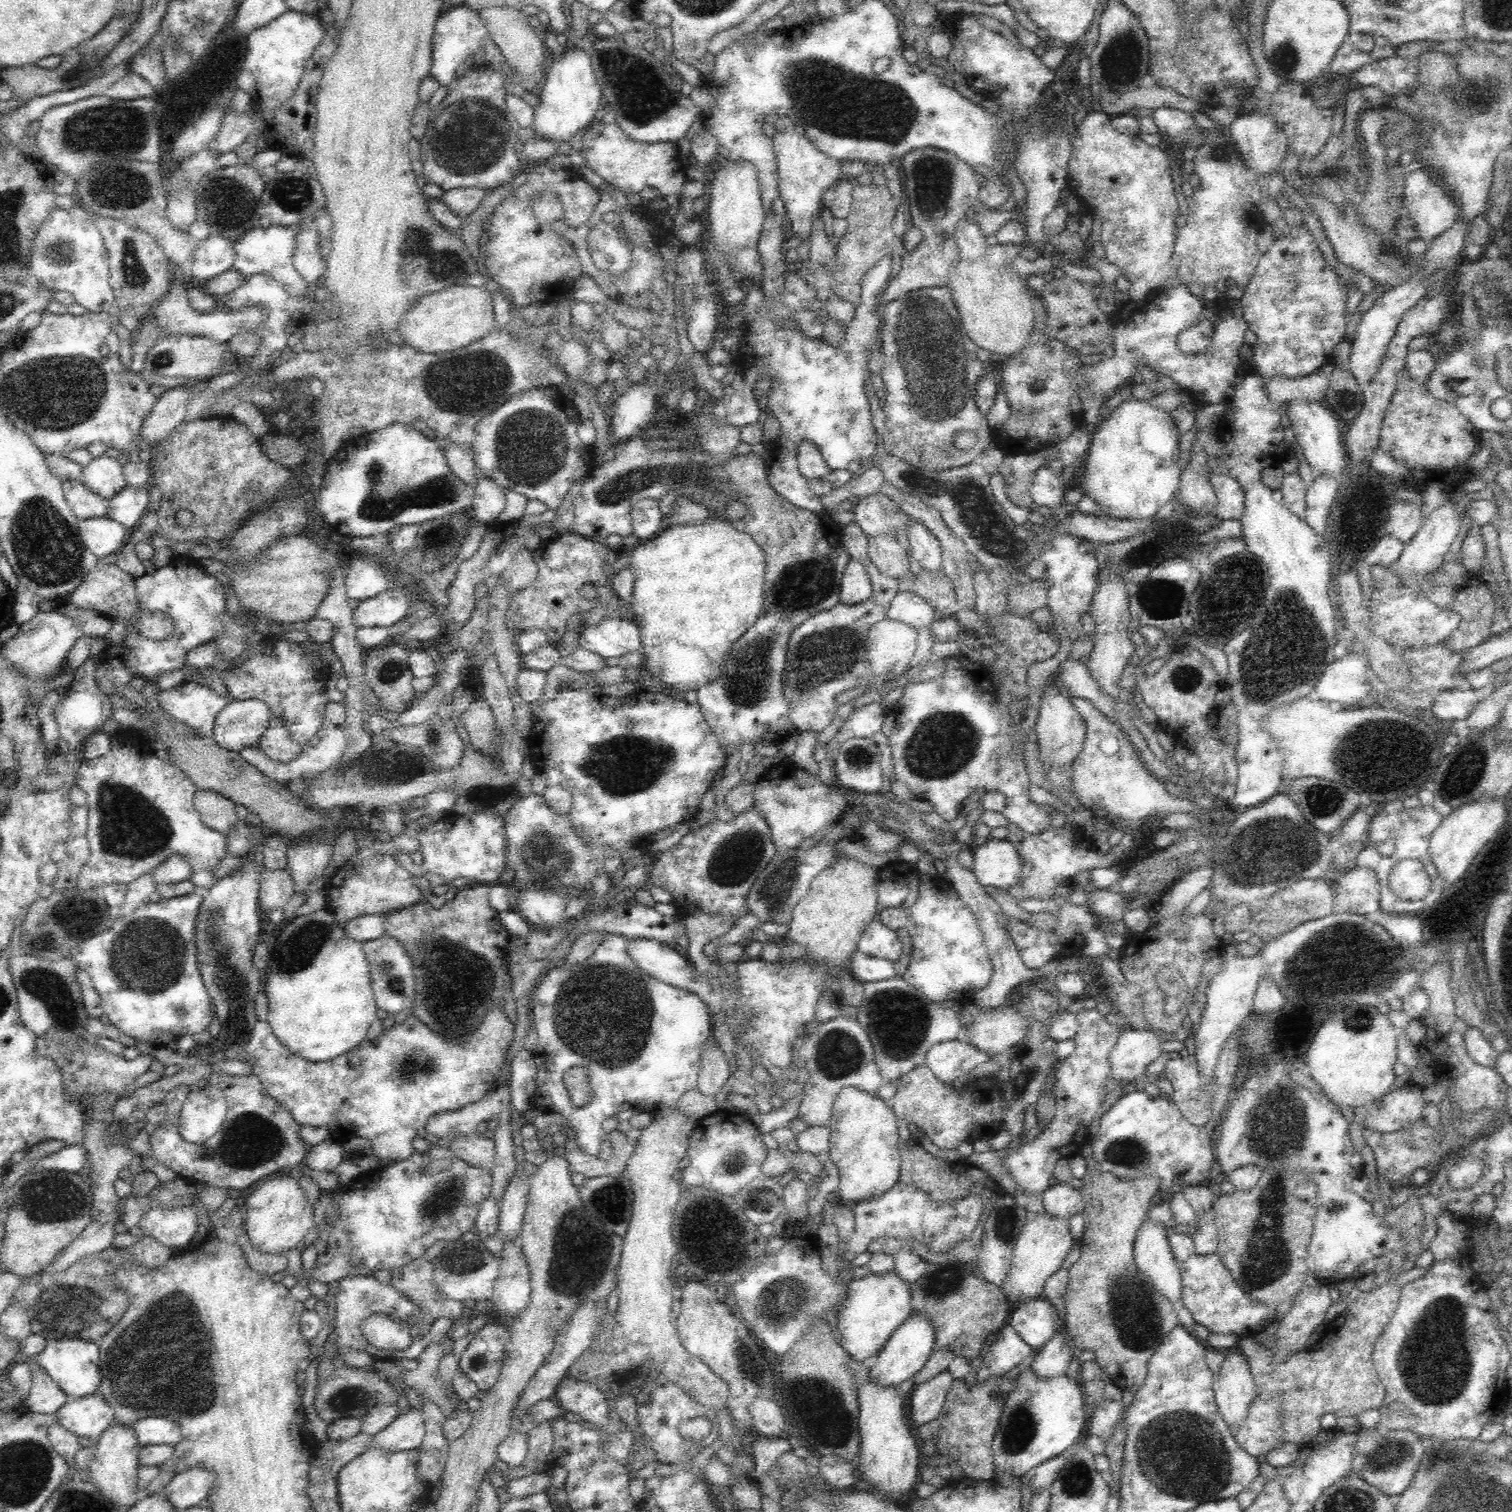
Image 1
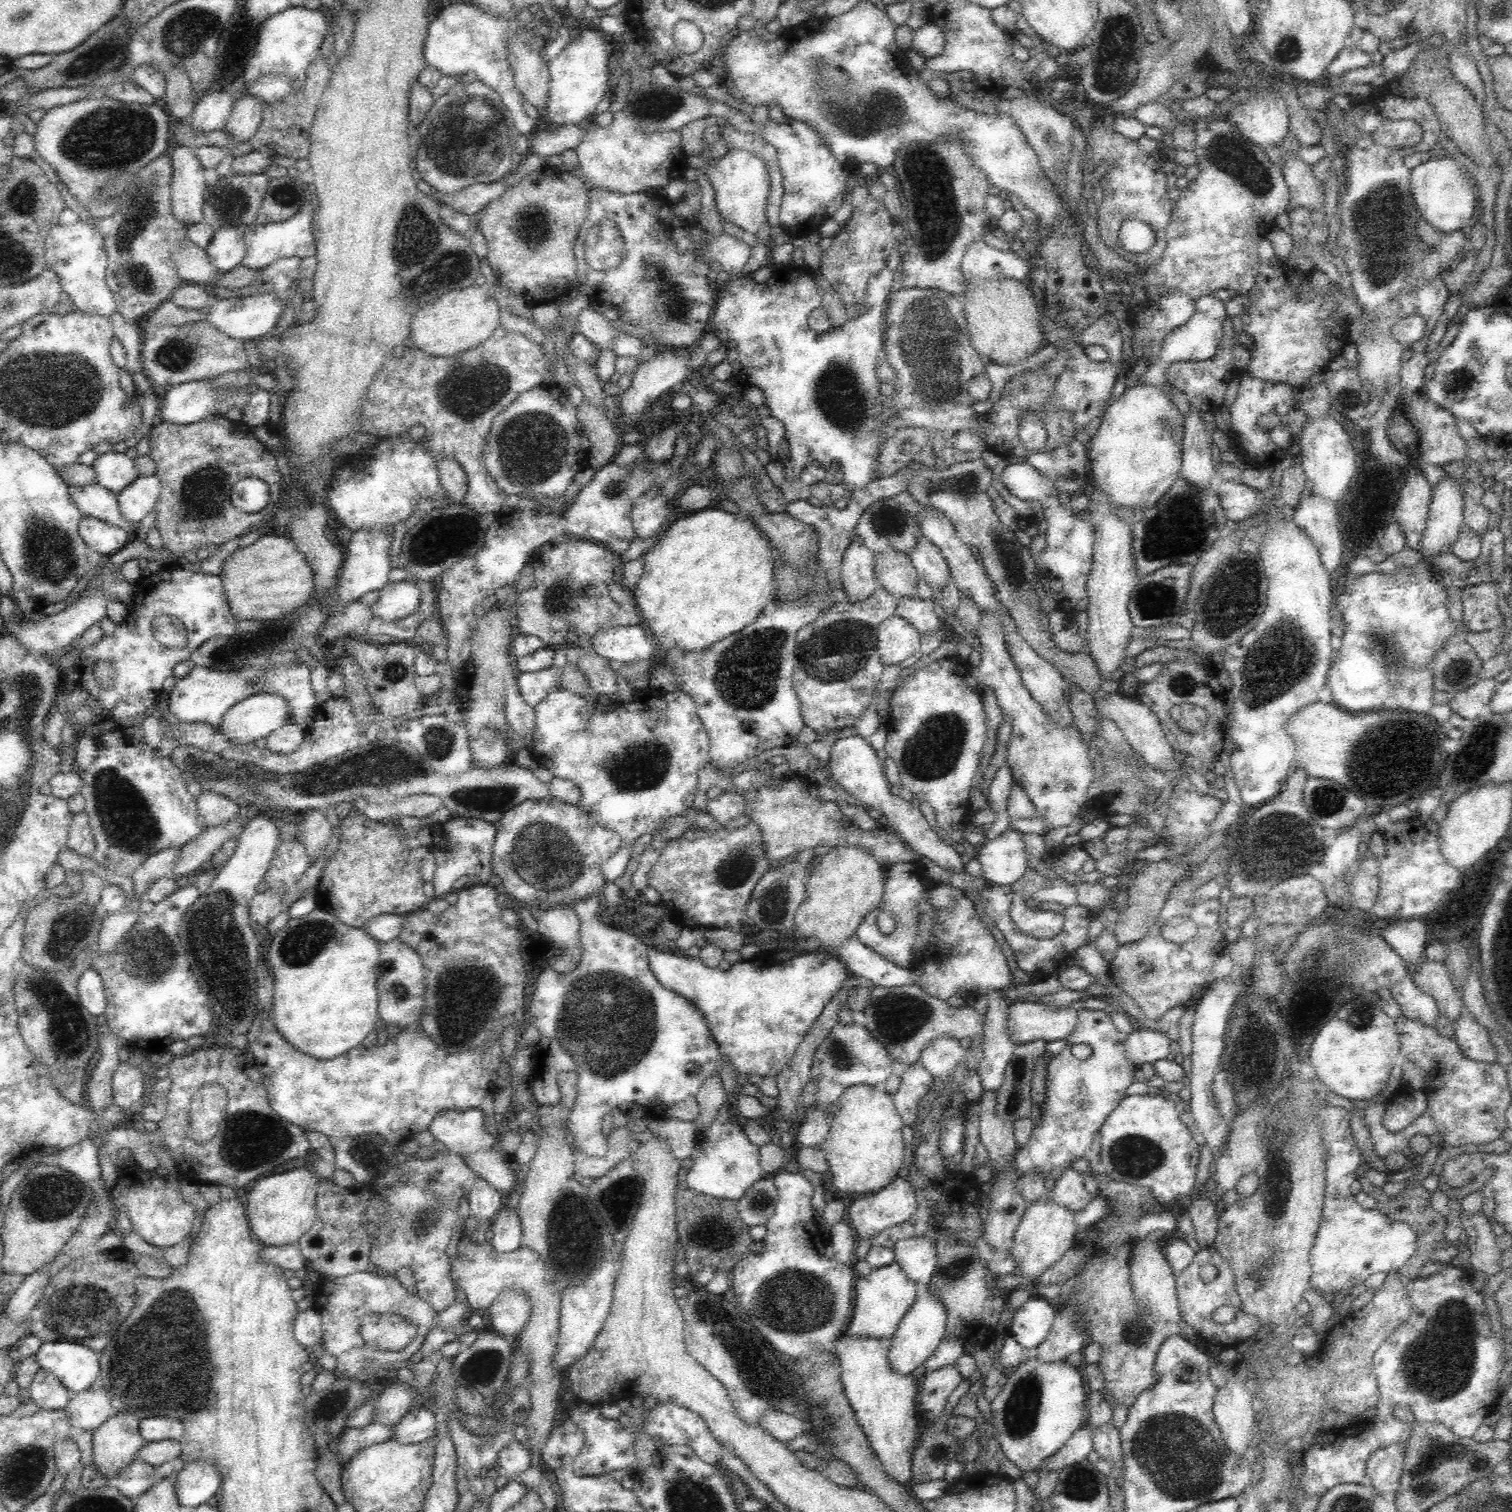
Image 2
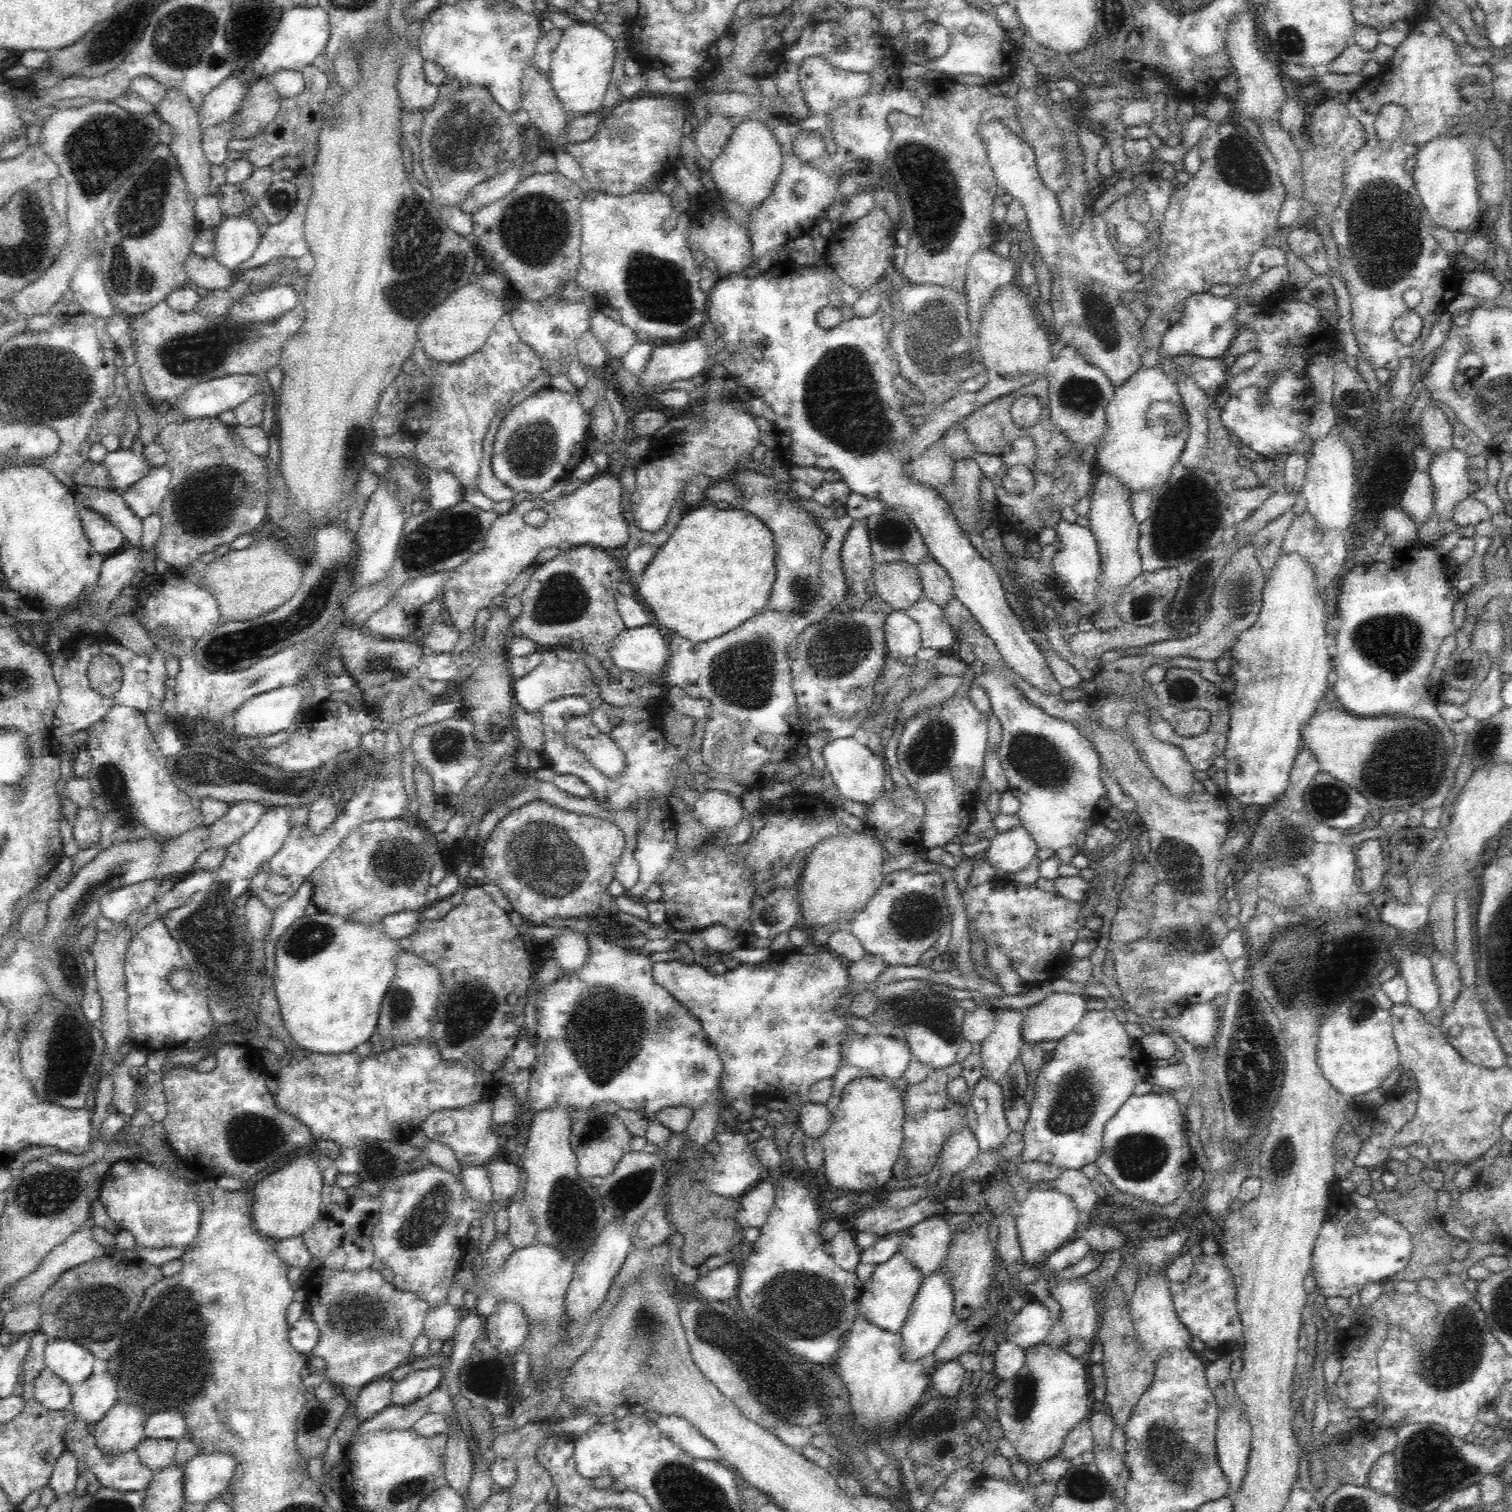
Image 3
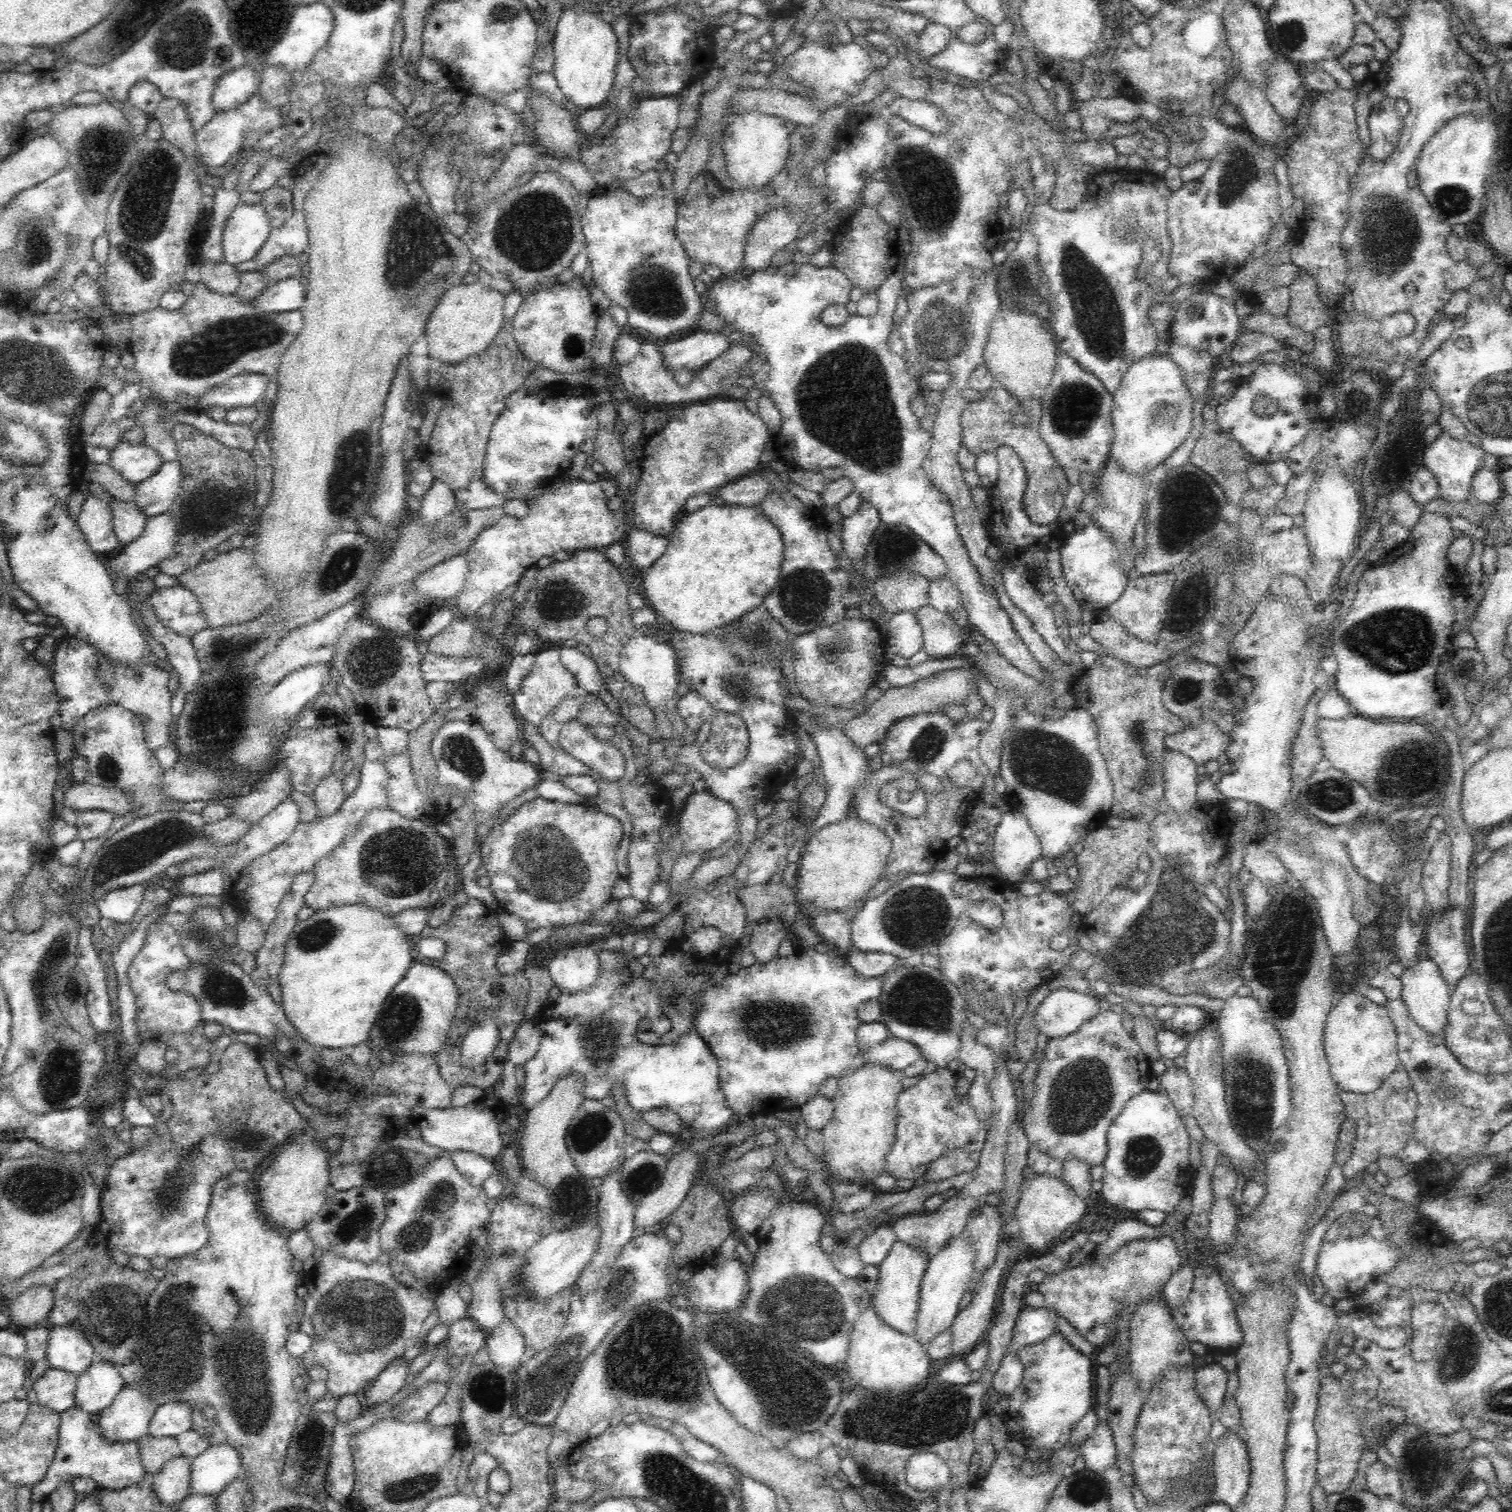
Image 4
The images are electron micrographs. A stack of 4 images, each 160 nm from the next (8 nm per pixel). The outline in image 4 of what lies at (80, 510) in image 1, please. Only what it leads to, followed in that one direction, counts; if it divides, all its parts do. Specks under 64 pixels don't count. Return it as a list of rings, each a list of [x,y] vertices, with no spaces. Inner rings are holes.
[[[98,483],[89,484],[90,495],[98,497],[110,503],[113,516],[113,529],[119,542],[127,545],[134,542],[147,523],[147,516],[140,511],[140,507],[135,502],[116,500],[102,485]]]

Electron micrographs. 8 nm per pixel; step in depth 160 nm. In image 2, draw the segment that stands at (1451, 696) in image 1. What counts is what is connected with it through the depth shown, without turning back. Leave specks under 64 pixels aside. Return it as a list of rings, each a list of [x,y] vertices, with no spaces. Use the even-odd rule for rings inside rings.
[[[1480,679],[1476,684],[1464,688],[1462,692],[1454,694],[1451,698],[1449,705],[1452,712],[1456,712],[1468,722],[1478,718],[1478,714],[1488,708],[1497,685],[1498,682],[1495,679]]]

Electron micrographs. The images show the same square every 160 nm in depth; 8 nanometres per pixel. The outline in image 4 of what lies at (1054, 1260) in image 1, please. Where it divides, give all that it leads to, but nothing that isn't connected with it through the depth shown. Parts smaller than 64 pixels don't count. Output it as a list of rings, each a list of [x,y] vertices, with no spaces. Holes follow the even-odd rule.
[[[1041,1174],[1025,1178],[1020,1200],[1013,1212],[1017,1220],[1015,1228],[1018,1230],[1014,1236],[1030,1249],[1049,1250],[1049,1243],[1053,1238],[1084,1218],[1086,1204],[1086,1200],[1081,1199],[1061,1178]]]

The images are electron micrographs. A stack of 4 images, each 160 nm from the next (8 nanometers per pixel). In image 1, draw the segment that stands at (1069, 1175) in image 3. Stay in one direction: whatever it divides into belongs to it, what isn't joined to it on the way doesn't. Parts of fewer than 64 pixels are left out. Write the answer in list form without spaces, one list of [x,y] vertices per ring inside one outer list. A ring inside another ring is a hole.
[[[1053,1182],[1040,1197],[1045,1212],[1062,1220],[1069,1220],[1071,1216],[1082,1213],[1085,1208],[1080,1191],[1067,1182]]]

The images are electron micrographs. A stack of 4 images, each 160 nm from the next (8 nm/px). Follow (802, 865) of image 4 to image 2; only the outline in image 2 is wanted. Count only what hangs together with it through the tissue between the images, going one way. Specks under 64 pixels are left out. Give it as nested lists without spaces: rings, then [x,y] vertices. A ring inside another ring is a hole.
[[[853,846],[832,847],[828,853],[816,858],[805,900],[795,912],[795,936],[816,939],[820,946],[836,953],[856,934],[864,917],[879,907],[884,895],[884,869],[864,848]]]

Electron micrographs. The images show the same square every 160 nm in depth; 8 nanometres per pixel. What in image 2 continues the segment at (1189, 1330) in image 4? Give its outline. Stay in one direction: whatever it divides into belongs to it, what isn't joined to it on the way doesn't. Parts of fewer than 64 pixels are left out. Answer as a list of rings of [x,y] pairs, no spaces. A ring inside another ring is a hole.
[[[1213,1247],[1197,1250],[1192,1263],[1175,1276],[1181,1320],[1190,1324],[1196,1336],[1204,1338],[1210,1342],[1210,1345],[1237,1346],[1256,1334],[1262,1326],[1257,1316],[1248,1314],[1242,1309],[1242,1302],[1235,1286],[1235,1275],[1224,1258]],[[1204,1265],[1214,1265],[1218,1271],[1216,1277],[1210,1282],[1204,1282],[1200,1277],[1200,1268]],[[1224,1305],[1230,1305],[1236,1309],[1235,1318],[1228,1323],[1216,1323],[1212,1319],[1212,1312]]]

